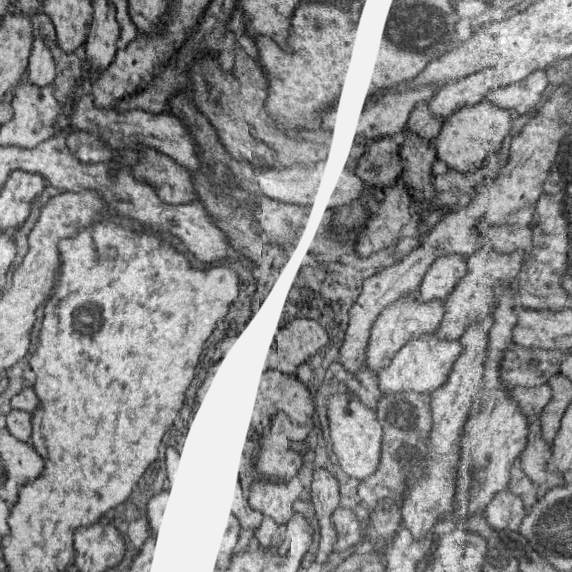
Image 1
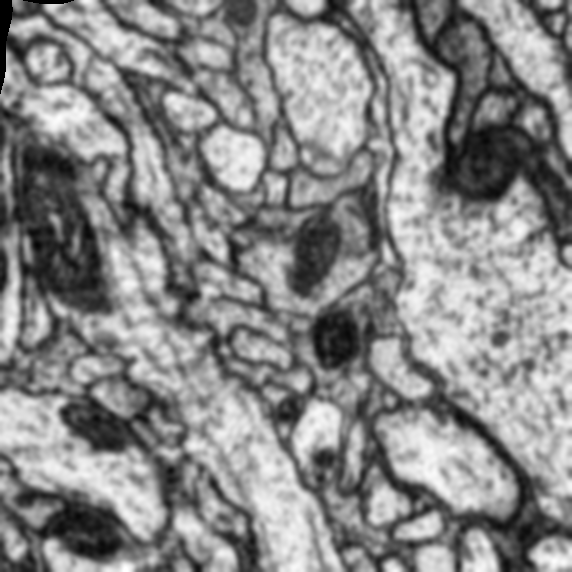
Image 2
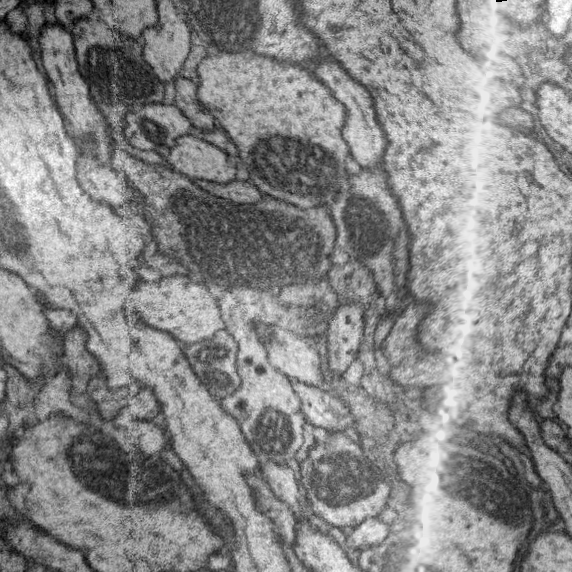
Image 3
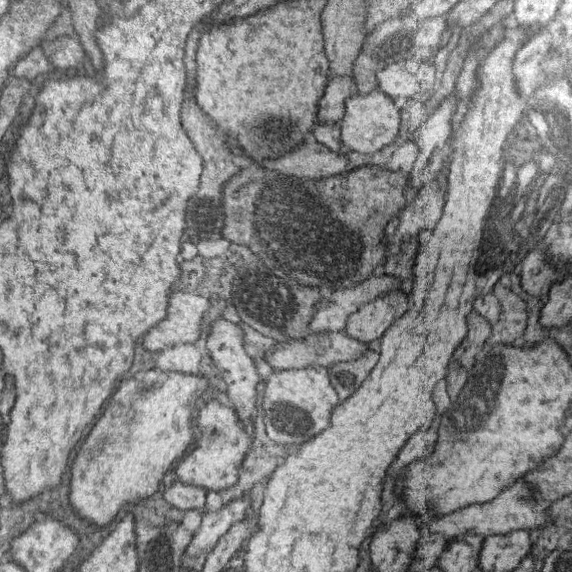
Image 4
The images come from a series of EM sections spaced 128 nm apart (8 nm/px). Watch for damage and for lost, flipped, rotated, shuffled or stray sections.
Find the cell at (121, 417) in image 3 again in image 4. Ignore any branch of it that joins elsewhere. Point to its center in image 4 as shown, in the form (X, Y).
(440, 393)

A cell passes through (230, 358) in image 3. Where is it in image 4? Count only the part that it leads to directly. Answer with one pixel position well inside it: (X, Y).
(347, 379)

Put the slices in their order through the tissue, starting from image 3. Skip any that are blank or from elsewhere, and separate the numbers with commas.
3, 4, 2, 1

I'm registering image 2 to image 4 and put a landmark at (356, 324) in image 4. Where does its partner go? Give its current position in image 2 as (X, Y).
(281, 343)

